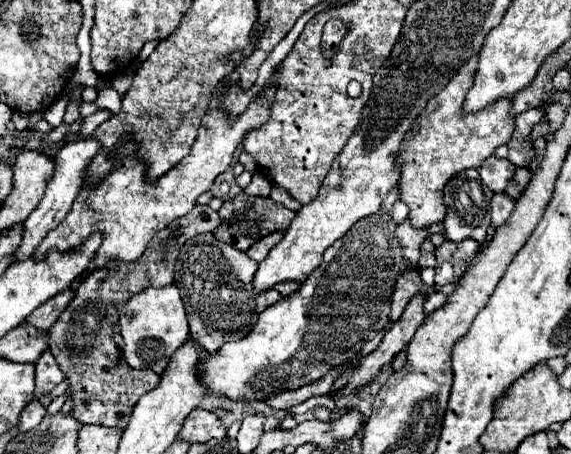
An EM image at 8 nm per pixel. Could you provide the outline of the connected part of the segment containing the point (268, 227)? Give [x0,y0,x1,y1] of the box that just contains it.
[213,193,295,251]

